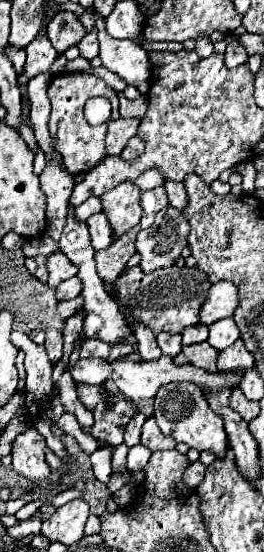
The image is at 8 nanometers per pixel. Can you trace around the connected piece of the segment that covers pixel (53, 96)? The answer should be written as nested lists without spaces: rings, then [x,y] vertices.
[[[60,73],[52,77],[48,85],[48,99],[52,103],[50,111],[50,137],[54,141],[56,151],[62,155],[66,169],[76,175],[76,173],[88,173],[102,157],[106,157],[106,147],[104,147],[104,137],[106,137],[106,123],[102,125],[88,125],[84,119],[84,103],[90,97],[106,97],[112,103],[112,121],[118,119],[118,93],[114,93],[102,79],[88,75],[88,73]]]

